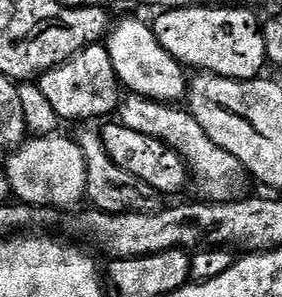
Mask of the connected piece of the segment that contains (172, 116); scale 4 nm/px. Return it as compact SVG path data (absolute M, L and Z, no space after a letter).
M131 93L119 105L119 123L128 126L130 130L139 131L148 137L164 142L170 149L176 150L187 166L192 184L195 184L199 196L205 203L218 203L220 201L234 201L243 199L248 192L246 180L248 174L238 159L232 154L216 146L212 138L204 133L189 109L150 100L146 97Z

